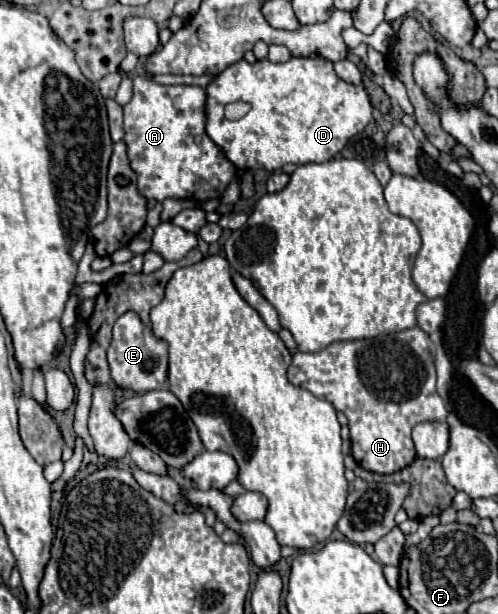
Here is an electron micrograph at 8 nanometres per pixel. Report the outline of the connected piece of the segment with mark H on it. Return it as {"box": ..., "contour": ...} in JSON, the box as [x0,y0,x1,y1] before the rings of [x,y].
{"box":[288,327,448,473],"contour":[[[420,327],[380,335],[374,339],[340,341],[328,345],[318,353],[298,351],[288,367],[288,381],[320,399],[330,401],[336,411],[342,411],[348,417],[352,455],[360,467],[374,473],[396,473],[416,459],[416,449],[410,437],[412,427],[420,421],[446,421],[448,415],[446,403],[436,393],[436,369],[432,349],[434,347],[428,335]]]}

